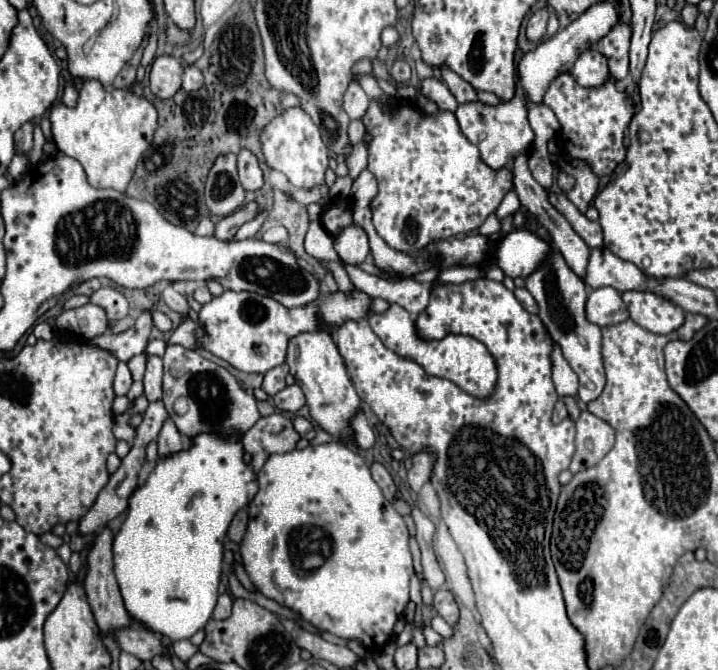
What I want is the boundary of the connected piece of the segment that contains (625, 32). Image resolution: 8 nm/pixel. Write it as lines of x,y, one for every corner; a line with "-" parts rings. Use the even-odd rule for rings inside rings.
617,21
617,25
599,39
597,49
609,63
609,77
621,81
629,75
629,41
631,41
631,27

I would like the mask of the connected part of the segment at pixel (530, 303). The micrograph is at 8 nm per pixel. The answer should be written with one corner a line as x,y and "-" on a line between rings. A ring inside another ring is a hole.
515,289
515,297
519,299
519,303
529,311
529,313
537,313
537,303
531,297
531,293
527,289

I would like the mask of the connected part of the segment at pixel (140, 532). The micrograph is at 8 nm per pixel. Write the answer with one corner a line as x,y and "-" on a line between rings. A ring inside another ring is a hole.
197,435
193,439
193,447
187,449
187,451
181,451
181,453
175,453
175,455
169,455
169,457
163,457
159,459
155,471
149,475
147,483
139,489
135,489
135,493
131,495
129,499
129,515
127,515
127,521
121,525
121,529
115,535
115,541
113,541
113,562
114,573
119,583
119,589
121,589
121,595
123,595
123,601
125,601
125,609
129,611
129,615
145,625
145,629
153,631
153,633
161,633
173,641
179,641
179,639
189,639
191,635
195,635
199,629
205,627
205,623
211,619
213,615
213,609
215,609
215,603
217,603
217,587
219,587
219,577
221,577
221,563
223,563
223,539
225,539
225,533
227,533
227,527
233,519
233,515
247,507
249,501
255,497
255,491
257,491
257,479
255,479
255,473
245,465
243,461
243,445
241,445
241,439
223,439
219,435

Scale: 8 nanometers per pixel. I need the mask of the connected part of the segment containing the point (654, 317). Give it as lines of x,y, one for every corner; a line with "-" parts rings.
625,291
623,303
639,327
657,335
677,331
685,321
685,313
679,305
651,291

